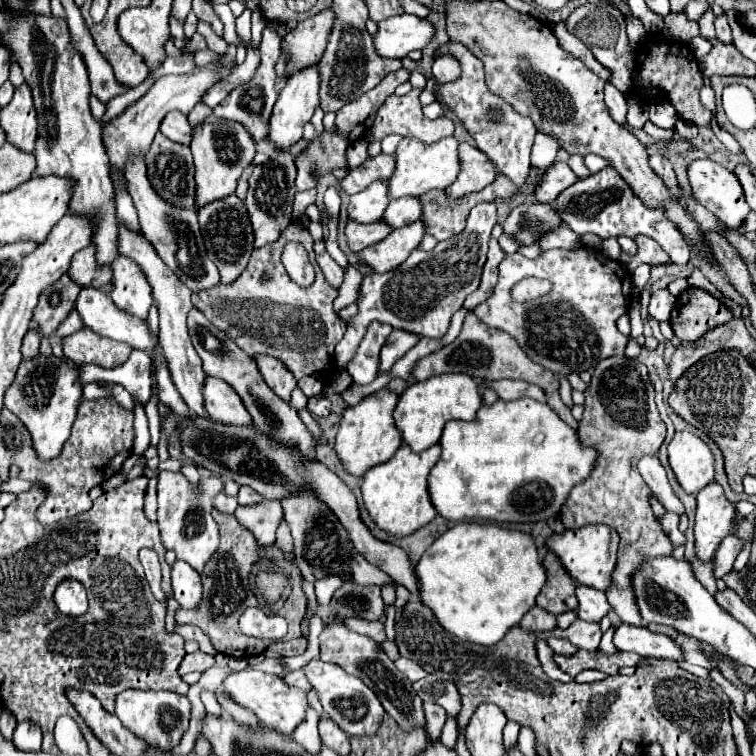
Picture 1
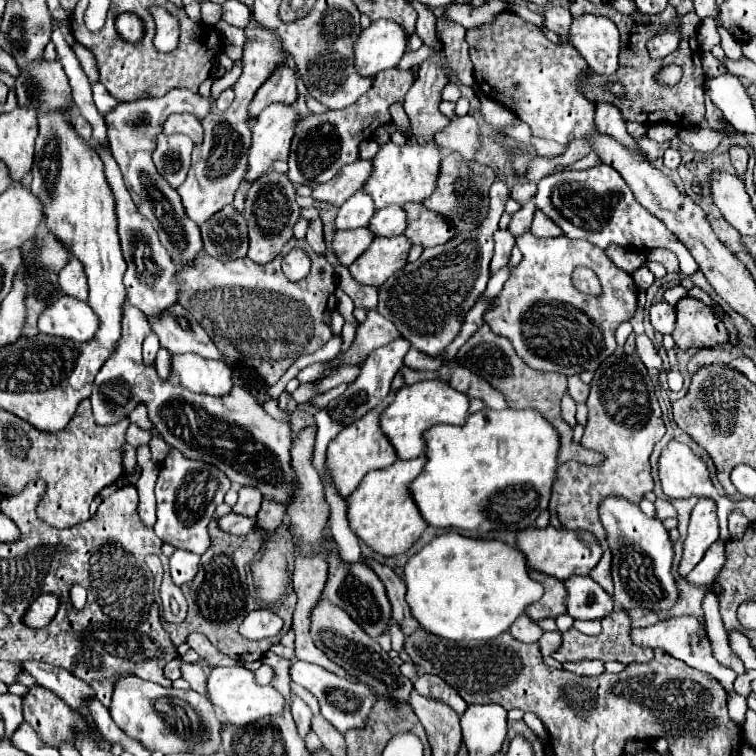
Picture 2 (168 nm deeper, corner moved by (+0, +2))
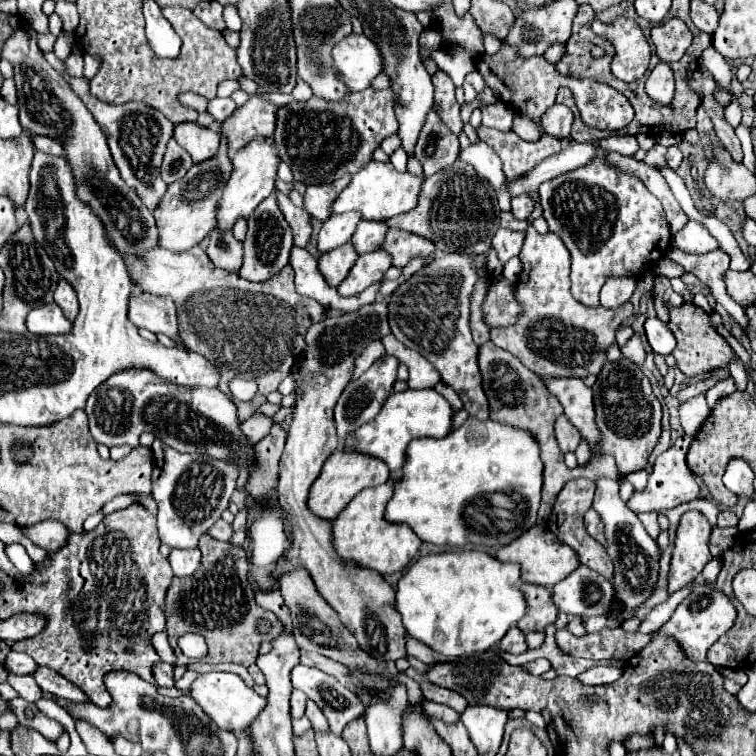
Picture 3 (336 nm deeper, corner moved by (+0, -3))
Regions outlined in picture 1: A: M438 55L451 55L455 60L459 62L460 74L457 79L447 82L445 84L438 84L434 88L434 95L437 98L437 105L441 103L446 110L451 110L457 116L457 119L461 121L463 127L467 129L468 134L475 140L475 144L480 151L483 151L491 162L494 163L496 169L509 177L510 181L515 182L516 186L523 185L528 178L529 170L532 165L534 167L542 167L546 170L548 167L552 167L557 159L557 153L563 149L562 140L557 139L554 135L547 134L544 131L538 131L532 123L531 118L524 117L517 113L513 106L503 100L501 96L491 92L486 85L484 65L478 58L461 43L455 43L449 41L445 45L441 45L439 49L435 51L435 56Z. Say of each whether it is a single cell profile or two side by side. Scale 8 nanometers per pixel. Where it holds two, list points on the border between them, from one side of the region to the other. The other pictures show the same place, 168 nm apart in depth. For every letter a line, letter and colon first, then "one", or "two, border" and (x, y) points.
A: two, border (538, 131), (535, 134), (529, 155), (529, 160), (532, 164)

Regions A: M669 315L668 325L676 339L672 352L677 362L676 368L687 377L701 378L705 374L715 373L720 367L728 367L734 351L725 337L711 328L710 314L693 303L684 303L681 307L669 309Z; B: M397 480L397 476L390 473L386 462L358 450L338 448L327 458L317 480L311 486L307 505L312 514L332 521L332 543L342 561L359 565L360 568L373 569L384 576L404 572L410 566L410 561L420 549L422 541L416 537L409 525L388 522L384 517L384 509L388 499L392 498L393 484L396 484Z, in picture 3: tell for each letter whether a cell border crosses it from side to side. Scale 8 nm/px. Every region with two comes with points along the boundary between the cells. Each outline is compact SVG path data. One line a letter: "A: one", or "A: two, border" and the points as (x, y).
A: one
B: two, border (391, 474), (386, 482), (363, 488), (332, 521)

